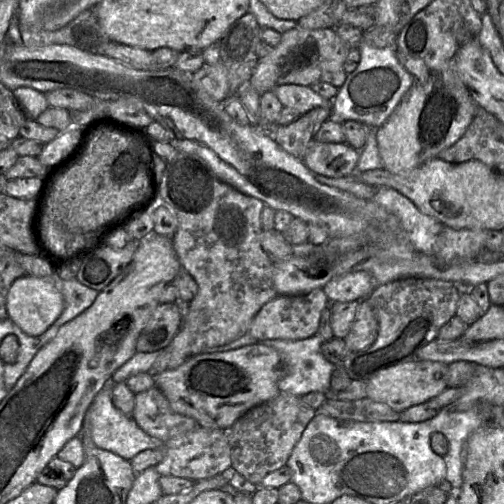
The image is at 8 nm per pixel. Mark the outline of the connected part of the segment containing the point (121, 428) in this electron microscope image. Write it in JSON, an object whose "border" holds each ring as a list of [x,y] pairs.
{"border":[[[110,377],[86,412],[84,430],[96,447],[131,461],[141,451],[155,449],[161,442],[144,432],[132,416],[126,416],[113,405],[112,390],[114,386],[115,383]]]}

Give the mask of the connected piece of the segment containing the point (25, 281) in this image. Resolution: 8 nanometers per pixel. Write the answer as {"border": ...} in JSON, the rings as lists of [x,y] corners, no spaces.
{"border":[[[25,275],[16,279],[10,286],[6,306],[10,318],[25,333],[38,336],[44,333],[61,315],[64,298],[58,289],[54,276],[36,277]]]}

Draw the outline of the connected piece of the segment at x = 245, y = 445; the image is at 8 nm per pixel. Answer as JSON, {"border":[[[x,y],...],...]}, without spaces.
{"border":[[[282,392],[272,400],[253,407],[227,429],[231,469],[234,469],[251,483],[260,485],[267,474],[287,465],[293,448],[300,440],[308,423],[316,414],[316,409],[303,402],[298,395]]]}

